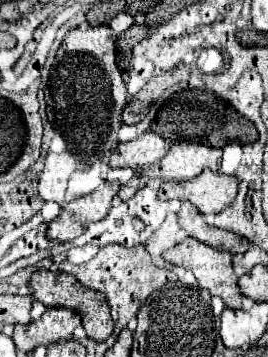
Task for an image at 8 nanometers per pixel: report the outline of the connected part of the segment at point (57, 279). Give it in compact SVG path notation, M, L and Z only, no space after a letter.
M37 271L29 279L29 287L33 291L33 297L37 301L41 301L45 307L67 307L67 309L77 311L81 315L83 327L85 327L85 331L87 331L87 335L91 339L105 341L113 333L113 319L109 315L107 299L103 295L99 295L97 291L91 291L91 289L83 287L73 275L69 275L69 273L51 273L51 271Z

